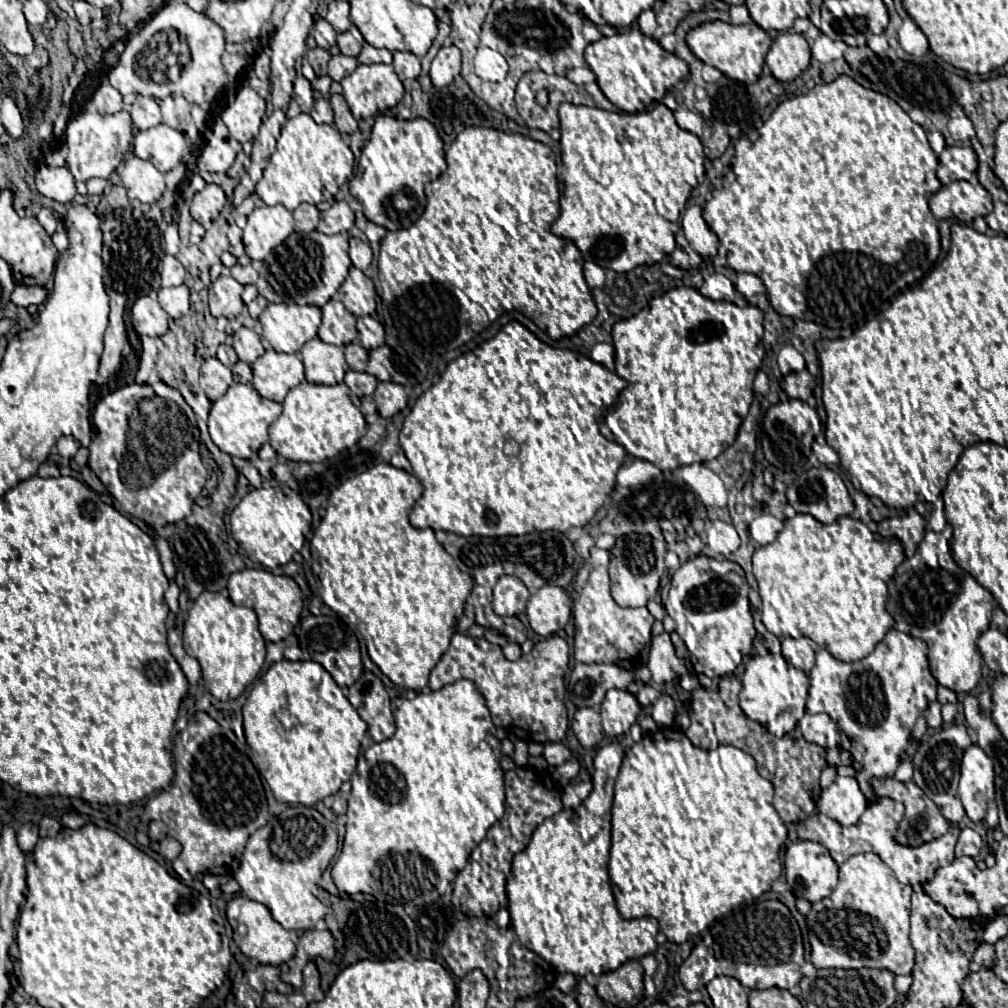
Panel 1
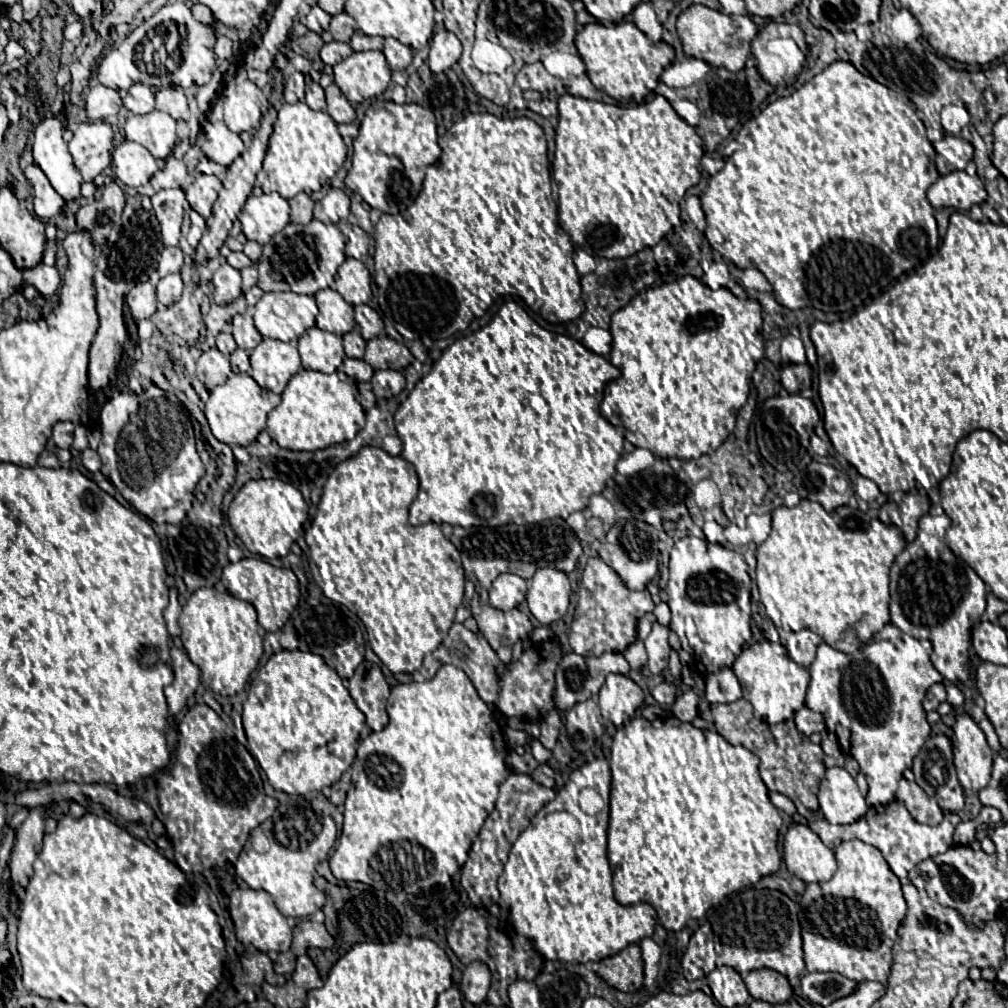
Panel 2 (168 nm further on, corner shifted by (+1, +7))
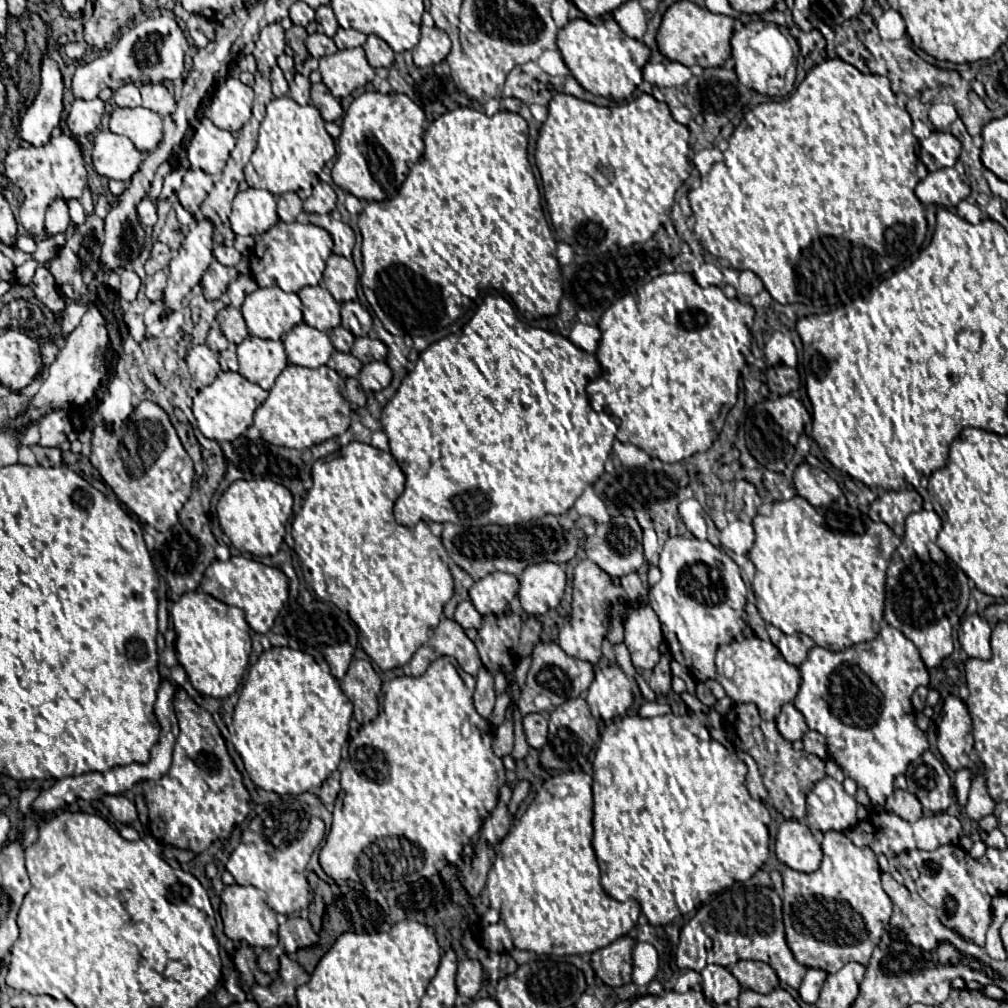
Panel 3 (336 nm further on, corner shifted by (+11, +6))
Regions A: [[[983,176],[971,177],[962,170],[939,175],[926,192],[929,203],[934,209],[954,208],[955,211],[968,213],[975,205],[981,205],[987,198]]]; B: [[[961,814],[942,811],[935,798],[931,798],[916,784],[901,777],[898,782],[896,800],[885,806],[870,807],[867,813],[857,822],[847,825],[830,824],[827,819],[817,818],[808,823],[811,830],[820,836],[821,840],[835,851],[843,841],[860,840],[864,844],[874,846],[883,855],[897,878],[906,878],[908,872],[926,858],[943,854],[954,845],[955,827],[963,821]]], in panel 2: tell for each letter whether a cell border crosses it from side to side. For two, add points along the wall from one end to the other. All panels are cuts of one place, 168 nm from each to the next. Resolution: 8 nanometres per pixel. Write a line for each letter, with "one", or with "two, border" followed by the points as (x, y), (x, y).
A: one
B: two, border (896, 799), (904, 805), (914, 819), (928, 825), (938, 823), (944, 811)

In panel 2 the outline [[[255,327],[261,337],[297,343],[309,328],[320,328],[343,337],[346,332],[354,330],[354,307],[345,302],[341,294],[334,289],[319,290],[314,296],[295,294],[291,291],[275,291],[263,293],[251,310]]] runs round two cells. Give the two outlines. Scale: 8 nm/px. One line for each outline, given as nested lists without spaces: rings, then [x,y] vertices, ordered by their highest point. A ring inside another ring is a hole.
[[[326,288],[326,290],[319,290],[319,292],[316,292],[314,298],[318,309],[318,315],[316,317],[317,328],[327,332],[332,332],[332,334],[337,334],[337,336],[341,337],[343,337],[346,332],[354,330],[354,307],[345,302],[339,292],[331,288]]]
[[[275,291],[263,293],[251,313],[255,327],[263,339],[272,338],[287,343],[297,343],[298,338],[309,328],[316,327],[318,309],[314,296],[295,294],[291,291]]]

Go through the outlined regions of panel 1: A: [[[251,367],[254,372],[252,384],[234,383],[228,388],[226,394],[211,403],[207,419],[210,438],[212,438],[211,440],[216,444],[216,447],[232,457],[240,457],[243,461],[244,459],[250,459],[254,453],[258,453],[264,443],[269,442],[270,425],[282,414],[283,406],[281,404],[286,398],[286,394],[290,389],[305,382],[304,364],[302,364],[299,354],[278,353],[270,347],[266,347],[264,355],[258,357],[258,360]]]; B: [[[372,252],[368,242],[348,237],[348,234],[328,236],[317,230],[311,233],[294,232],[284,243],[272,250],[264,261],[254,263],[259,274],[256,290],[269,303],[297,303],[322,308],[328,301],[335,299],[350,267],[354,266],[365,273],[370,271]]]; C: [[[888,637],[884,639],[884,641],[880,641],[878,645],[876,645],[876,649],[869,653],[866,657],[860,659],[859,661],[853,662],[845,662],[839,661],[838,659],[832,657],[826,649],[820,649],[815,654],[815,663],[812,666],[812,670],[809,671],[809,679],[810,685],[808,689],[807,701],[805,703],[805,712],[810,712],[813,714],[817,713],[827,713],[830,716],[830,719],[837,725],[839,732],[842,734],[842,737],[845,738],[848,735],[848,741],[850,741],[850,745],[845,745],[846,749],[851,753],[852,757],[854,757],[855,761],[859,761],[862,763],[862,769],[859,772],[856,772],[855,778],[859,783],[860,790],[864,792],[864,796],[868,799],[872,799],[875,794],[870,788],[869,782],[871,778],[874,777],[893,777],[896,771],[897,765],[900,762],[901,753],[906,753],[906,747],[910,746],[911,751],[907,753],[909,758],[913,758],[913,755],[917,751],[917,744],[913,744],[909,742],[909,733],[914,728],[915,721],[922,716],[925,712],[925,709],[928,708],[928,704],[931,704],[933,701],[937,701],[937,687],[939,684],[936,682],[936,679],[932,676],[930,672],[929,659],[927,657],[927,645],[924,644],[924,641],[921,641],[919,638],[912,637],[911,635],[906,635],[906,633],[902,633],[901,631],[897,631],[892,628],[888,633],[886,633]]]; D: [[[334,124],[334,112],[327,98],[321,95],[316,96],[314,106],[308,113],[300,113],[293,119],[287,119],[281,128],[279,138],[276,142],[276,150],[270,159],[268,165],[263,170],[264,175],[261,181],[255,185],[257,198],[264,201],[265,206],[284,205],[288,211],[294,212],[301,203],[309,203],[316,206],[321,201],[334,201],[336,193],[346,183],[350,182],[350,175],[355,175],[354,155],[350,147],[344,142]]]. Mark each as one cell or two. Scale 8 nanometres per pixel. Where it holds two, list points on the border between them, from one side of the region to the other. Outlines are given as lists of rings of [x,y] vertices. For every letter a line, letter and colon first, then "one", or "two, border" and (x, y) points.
A: two, border (252, 384), (259, 394), (265, 398), (276, 400), (280, 404)
B: two, border (349, 237), (348, 255), (353, 265)
C: one
D: two, border (308, 114), (318, 123), (332, 125)

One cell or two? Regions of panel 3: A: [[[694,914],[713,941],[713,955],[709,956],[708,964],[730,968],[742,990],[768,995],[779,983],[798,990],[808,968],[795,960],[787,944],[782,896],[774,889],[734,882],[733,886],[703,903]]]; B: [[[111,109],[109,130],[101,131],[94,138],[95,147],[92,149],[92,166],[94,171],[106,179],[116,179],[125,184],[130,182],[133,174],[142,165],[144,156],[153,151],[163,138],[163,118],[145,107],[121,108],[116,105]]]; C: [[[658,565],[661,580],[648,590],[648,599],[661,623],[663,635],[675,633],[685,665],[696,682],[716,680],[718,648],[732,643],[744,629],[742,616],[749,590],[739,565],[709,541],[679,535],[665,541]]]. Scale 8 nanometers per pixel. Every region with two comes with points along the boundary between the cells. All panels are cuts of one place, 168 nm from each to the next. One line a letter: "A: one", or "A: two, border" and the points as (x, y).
A: two, border (730, 968), (740, 960), (760, 960), (766, 962), (771, 967), (780, 982)
B: two, border (109, 130), (126, 136), (142, 155)
C: one

